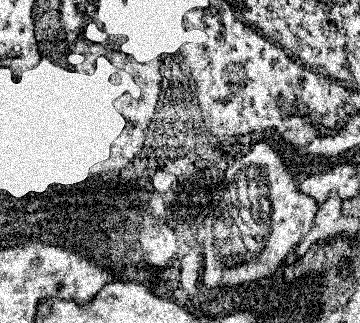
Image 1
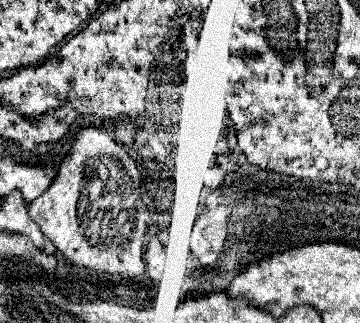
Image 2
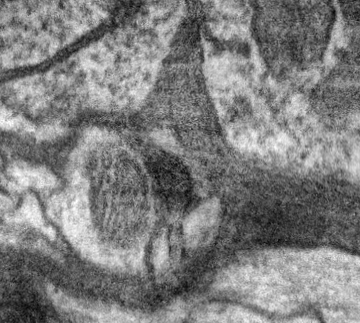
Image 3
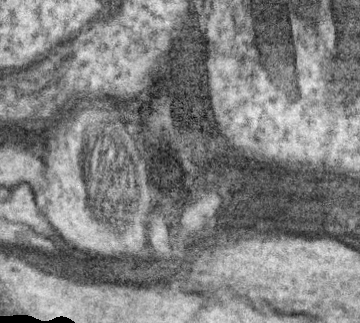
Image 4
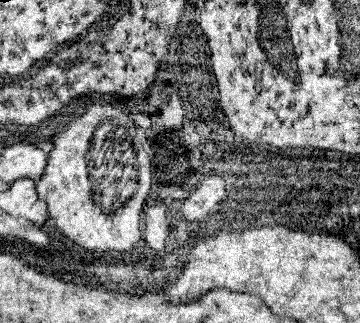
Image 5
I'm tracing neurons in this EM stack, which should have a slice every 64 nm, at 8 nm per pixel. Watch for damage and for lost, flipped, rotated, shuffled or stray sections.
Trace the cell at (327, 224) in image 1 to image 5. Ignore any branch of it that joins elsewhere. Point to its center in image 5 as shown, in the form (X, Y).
(19, 200)

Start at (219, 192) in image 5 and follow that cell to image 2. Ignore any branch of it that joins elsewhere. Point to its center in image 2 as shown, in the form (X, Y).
(206, 236)

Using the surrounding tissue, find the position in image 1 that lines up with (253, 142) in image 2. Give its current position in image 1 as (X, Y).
(126, 139)

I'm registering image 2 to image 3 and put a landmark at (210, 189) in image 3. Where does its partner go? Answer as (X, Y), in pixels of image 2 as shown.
(217, 192)

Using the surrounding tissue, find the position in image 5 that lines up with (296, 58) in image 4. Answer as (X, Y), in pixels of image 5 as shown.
(298, 55)

